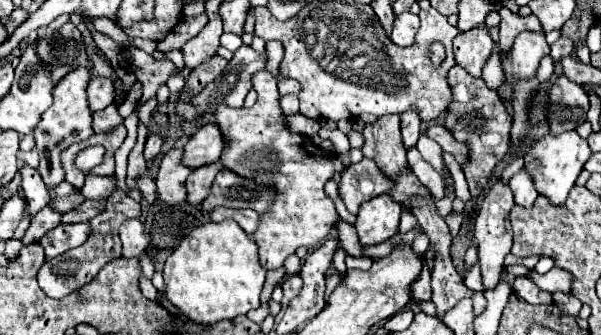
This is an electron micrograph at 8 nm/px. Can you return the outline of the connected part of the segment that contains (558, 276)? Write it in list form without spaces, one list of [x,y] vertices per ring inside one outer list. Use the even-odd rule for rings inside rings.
[[[551,268],[551,270],[549,270],[547,274],[543,274],[543,276],[539,276],[537,272],[533,272],[533,274],[531,274],[531,280],[537,282],[541,290],[547,290],[547,292],[551,292],[551,294],[557,292],[557,290],[561,290],[561,292],[565,292],[565,294],[571,292],[571,274],[567,274],[565,270],[559,270],[559,268]]]

